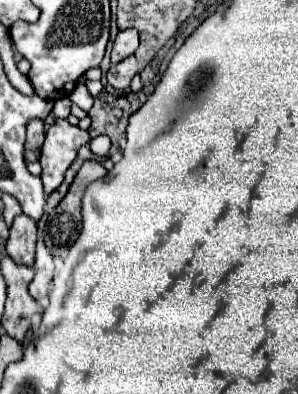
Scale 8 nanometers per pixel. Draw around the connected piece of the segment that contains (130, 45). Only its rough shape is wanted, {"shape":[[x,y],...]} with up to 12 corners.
{"shape":[[126,29],[116,35],[112,63],[134,55],[138,31]]}

